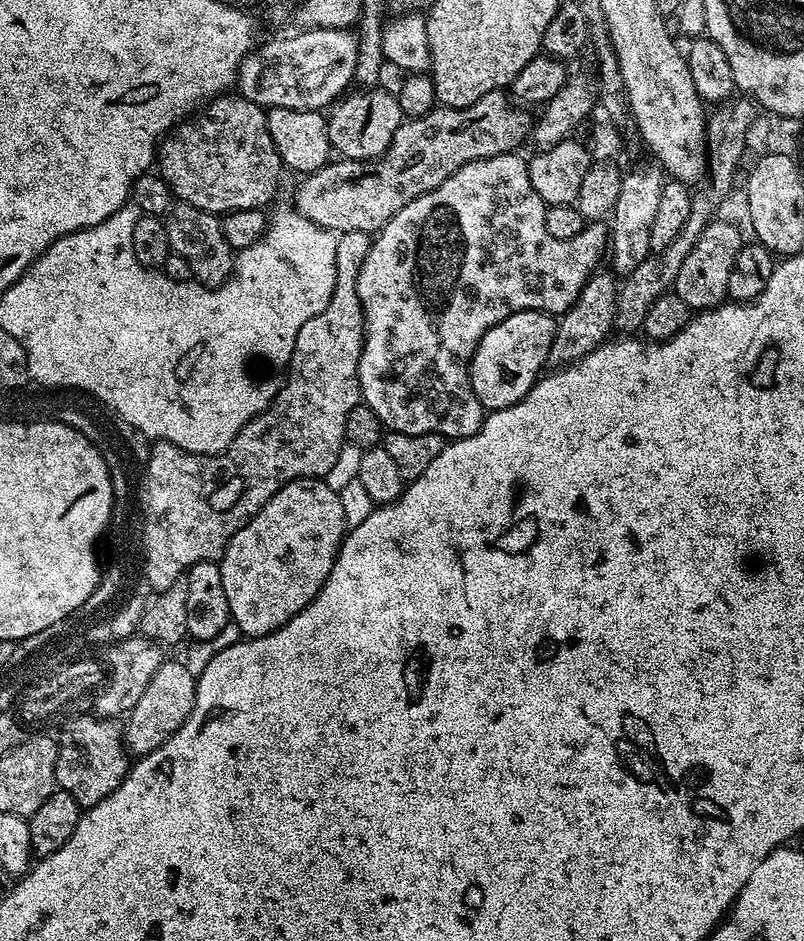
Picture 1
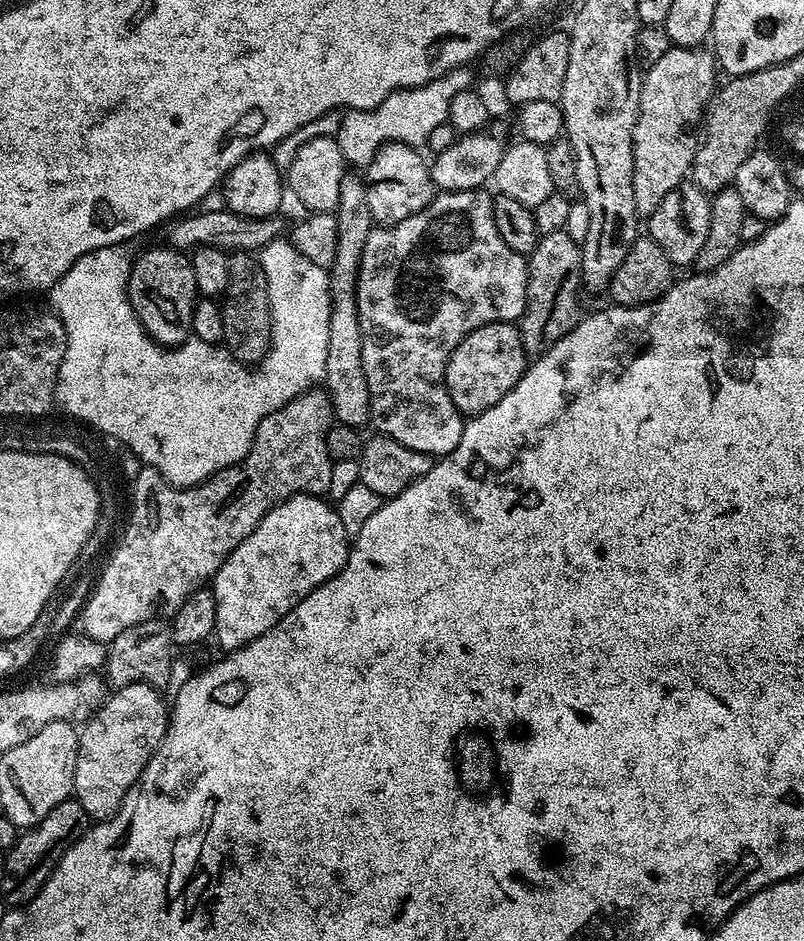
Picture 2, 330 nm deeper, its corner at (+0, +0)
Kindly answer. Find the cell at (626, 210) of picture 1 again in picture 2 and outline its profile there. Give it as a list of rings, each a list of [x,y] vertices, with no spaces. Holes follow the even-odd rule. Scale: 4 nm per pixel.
[[[672,46],[669,49],[649,66],[648,73],[643,73],[638,122],[632,131],[634,206],[644,218],[662,206],[662,198],[666,198],[670,190],[689,179],[708,101],[718,88],[718,65],[711,51],[703,47]]]

